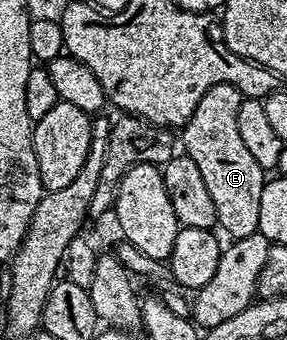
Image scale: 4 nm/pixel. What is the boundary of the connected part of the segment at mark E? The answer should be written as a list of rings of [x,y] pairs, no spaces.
[[[228,84],[208,88],[196,104],[196,112],[180,130],[180,142],[186,145],[185,157],[190,158],[200,168],[204,185],[216,204],[217,225],[223,226],[231,239],[247,238],[258,233],[260,224],[260,196],[266,187],[267,175],[248,153],[244,139],[240,137],[240,104],[242,93]]]

